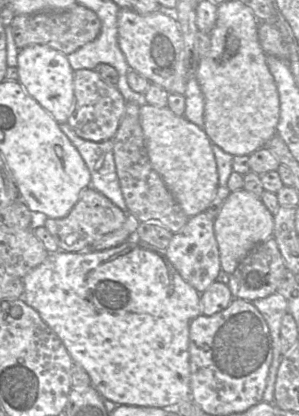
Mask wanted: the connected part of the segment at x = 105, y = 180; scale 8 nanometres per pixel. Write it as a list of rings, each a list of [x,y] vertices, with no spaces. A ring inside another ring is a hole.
[[[67,122],[59,126],[86,163],[91,175],[91,187],[110,199],[125,214],[130,213],[117,175],[113,139],[102,142],[89,141],[79,137]]]

